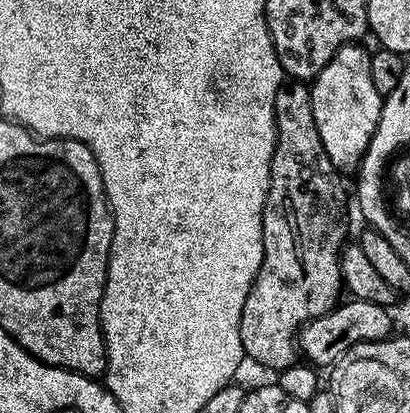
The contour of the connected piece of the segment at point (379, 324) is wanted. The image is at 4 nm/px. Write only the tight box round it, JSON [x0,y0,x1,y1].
[298,298,393,366]

